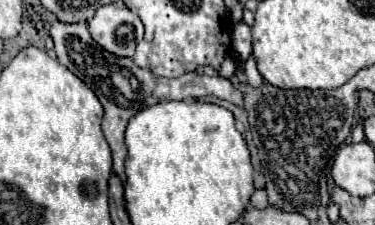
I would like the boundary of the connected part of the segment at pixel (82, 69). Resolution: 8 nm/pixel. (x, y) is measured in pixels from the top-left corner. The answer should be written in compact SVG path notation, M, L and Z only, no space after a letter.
M53 21L51 23L51 37L55 41L55 53L61 65L65 65L71 73L75 73L81 81L87 83L87 87L93 89L93 93L97 95L97 99L101 101L105 113L103 113L103 133L105 139L111 147L113 153L113 171L121 177L121 181L125 181L125 173L123 173L123 161L127 157L127 147L123 141L123 133L125 127L129 123L129 119L133 115L137 115L139 111L159 103L159 101L183 101L189 97L219 97L225 99L229 103L235 105L243 105L243 93L229 81L229 79L221 79L221 77L207 77L207 75L199 75L199 73L187 73L181 75L177 79L165 79L165 77L155 77L151 75L151 71L137 67L129 57L115 57L107 51L103 51L91 37L87 23L61 23L61 21Z

